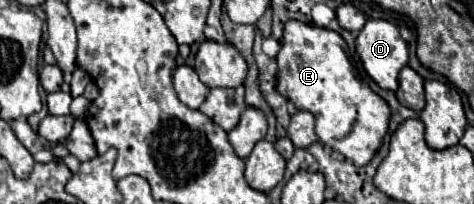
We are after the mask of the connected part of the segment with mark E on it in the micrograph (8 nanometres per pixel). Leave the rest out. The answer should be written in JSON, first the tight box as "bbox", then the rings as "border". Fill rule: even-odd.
{"bbox":[276,20,390,166],"border":[[[288,20],[276,56],[276,90],[286,96],[296,110],[314,114],[316,134],[324,146],[342,152],[354,166],[364,166],[372,160],[388,132],[390,108],[368,84],[356,78],[344,48],[346,42],[338,32]],[[350,130],[354,130],[354,136],[346,136]]]}

